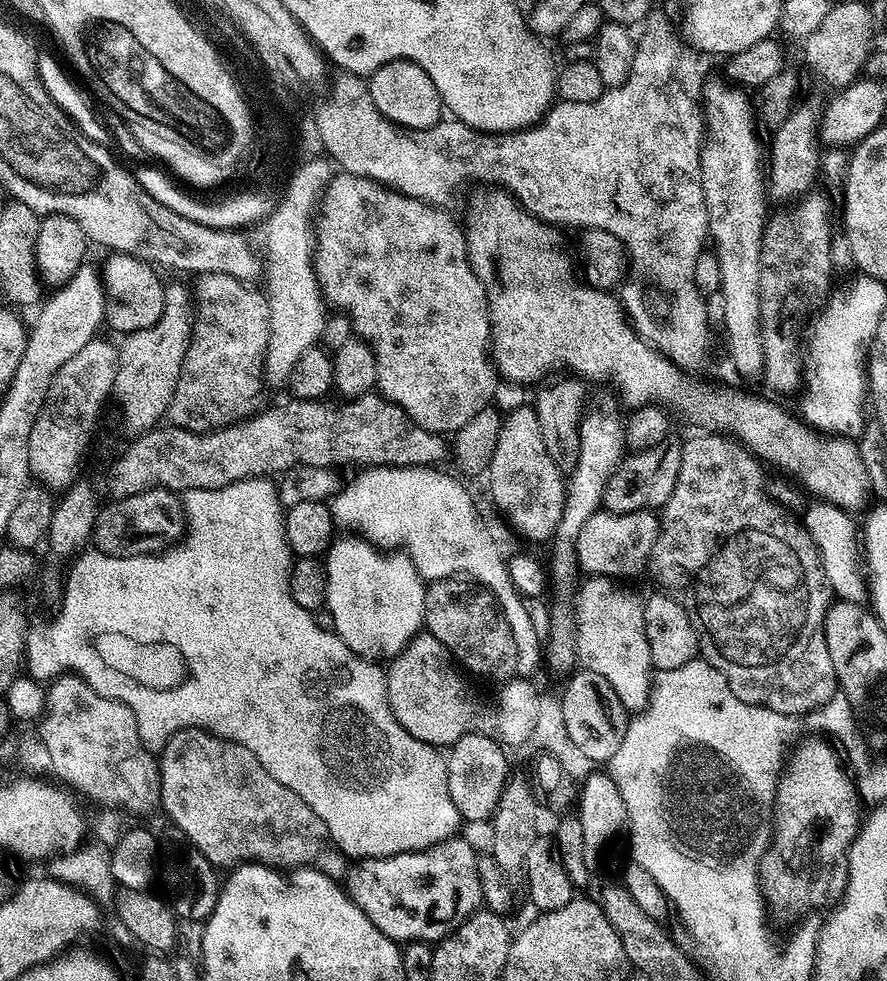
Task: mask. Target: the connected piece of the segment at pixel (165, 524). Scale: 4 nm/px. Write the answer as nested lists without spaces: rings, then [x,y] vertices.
[[[151,488],[121,500],[112,500],[96,513],[91,543],[95,551],[105,552],[107,556],[150,556],[179,541],[186,530],[184,506],[181,497],[168,488]]]

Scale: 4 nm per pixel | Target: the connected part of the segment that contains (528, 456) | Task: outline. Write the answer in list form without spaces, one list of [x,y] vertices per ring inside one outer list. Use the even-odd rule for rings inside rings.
[[[535,407],[516,408],[500,421],[498,442],[486,473],[492,504],[508,519],[508,524],[528,540],[551,541],[564,513],[566,480],[560,468],[554,466],[542,442]]]

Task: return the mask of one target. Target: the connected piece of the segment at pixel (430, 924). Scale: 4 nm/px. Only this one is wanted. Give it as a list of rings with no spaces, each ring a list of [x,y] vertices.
[[[449,838],[421,852],[403,852],[356,860],[348,869],[346,891],[350,899],[397,942],[439,942],[449,936],[482,904],[478,882],[478,852],[468,840]]]

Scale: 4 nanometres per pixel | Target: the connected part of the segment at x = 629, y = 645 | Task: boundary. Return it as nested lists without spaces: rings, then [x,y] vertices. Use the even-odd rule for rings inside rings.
[[[588,576],[574,596],[577,663],[587,672],[600,674],[615,688],[624,708],[641,711],[651,691],[649,643],[645,636],[645,597],[609,576]]]

